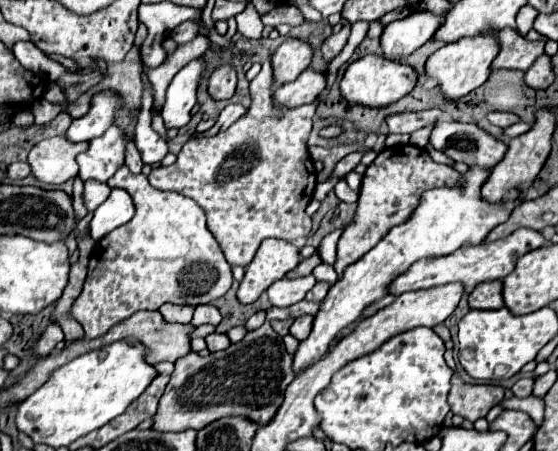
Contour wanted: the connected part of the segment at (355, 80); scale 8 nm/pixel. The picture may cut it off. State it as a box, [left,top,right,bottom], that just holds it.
[341,55,417,107]

